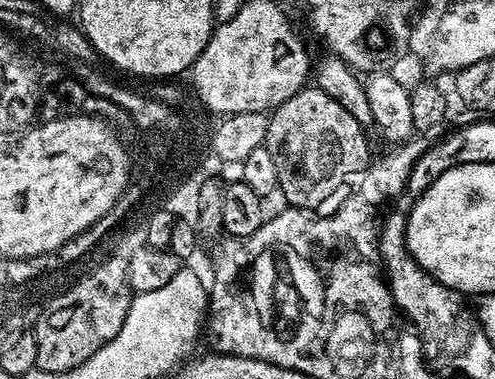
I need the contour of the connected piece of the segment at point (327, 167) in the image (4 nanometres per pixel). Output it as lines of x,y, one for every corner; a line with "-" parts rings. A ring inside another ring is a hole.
305,88
299,90
294,96
290,96
281,106
276,107
275,110
271,111
270,117
268,118
268,129
266,131
266,145
270,156
274,156
274,165
278,167
278,187
284,182
282,180
282,170
292,170
292,176
298,178
298,194
302,196
302,204
306,204
306,210
315,211
317,206
323,204
344,181
347,180
351,174
357,174
357,176
363,175
367,171
370,165
370,157
368,158
368,138
366,135
365,127
358,124
358,120
354,120
354,116
350,116
350,112
346,112
346,108
342,108
342,104
338,104
338,100
334,100
330,96
326,96
326,92
315,88

